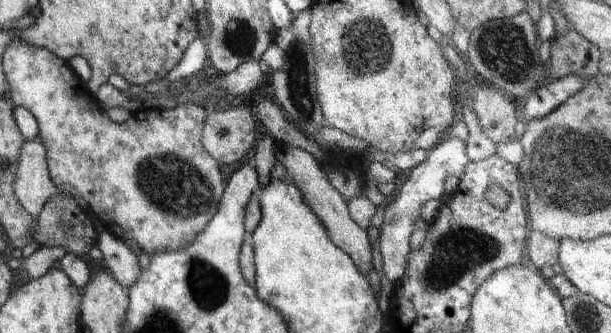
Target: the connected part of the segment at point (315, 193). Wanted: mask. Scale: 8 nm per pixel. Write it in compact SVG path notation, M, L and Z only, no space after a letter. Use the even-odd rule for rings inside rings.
M286 146L281 152L275 153L276 160L285 167L287 172L299 180L298 189L302 199L322 222L331 242L341 250L344 250L353 259L355 266L360 272L366 275L370 268L373 269L370 240L367 236L367 230L361 228L351 218L346 196L328 181L328 178L322 171L321 164L305 148L301 146Z

